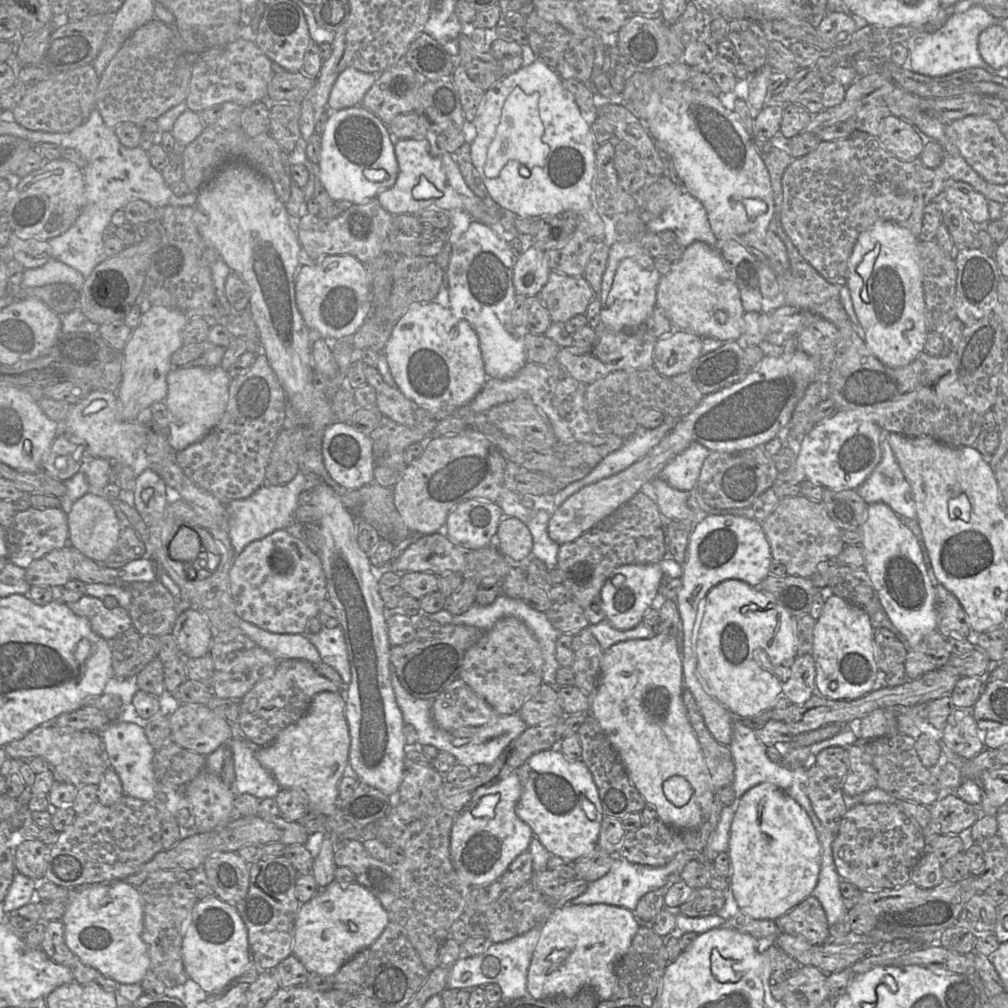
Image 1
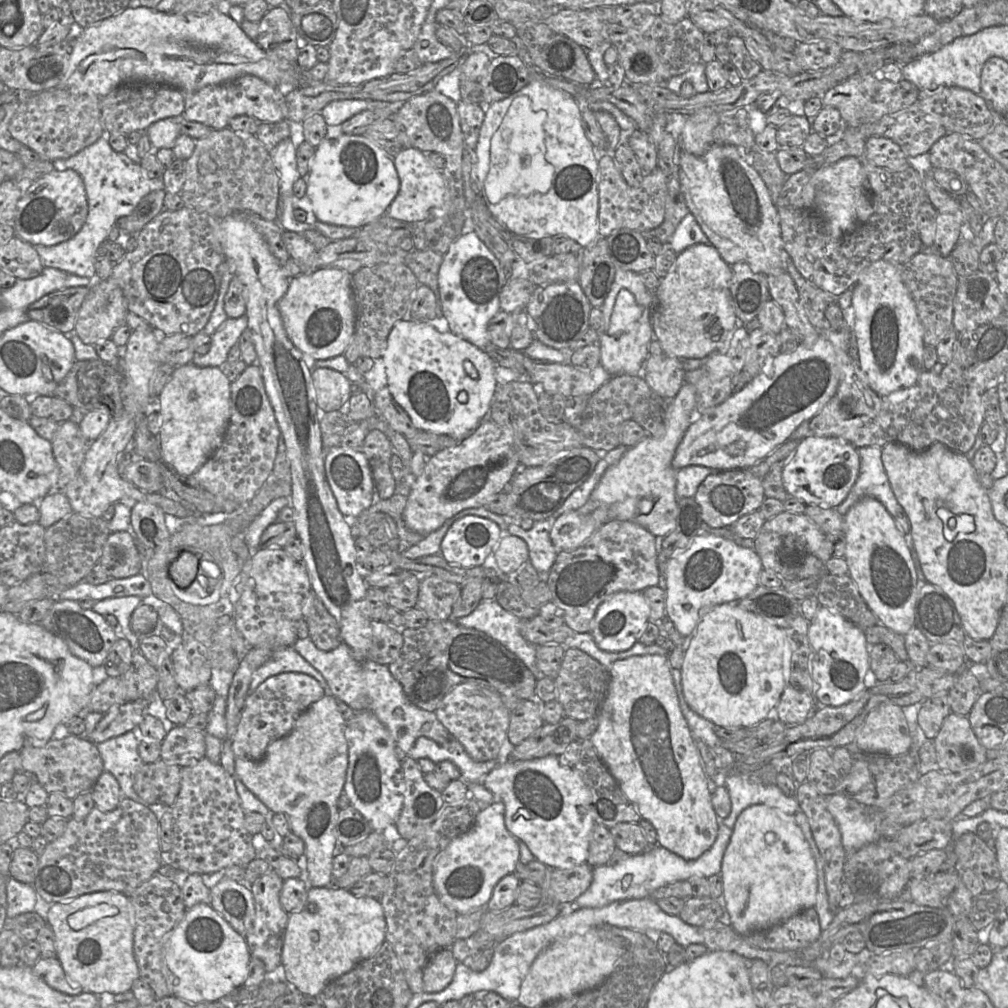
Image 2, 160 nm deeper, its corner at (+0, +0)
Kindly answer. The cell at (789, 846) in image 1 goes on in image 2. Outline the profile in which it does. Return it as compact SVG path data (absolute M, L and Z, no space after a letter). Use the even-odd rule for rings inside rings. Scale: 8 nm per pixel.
M763 804L751 805L739 814L720 875L724 910L741 935L768 930L816 903L817 869L808 842L791 816Z

